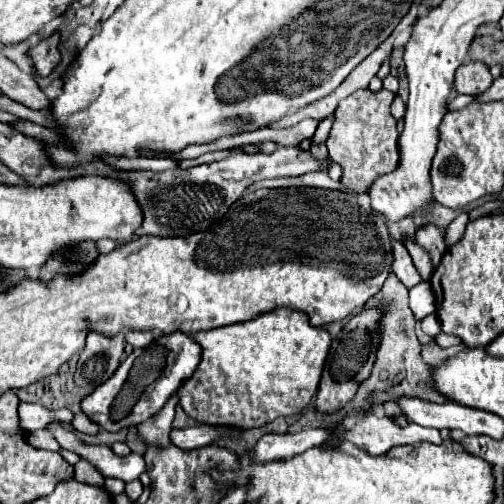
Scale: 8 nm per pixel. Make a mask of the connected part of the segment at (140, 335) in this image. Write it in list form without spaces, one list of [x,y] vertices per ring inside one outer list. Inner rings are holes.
[[[130,332],[130,334],[126,334],[126,342],[130,342],[134,348],[148,346],[152,340],[154,340],[152,332]]]

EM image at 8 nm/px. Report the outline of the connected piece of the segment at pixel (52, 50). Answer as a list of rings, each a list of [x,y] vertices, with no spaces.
[[[52,34],[50,38],[40,40],[40,44],[30,50],[32,60],[34,60],[34,68],[40,72],[40,76],[48,76],[52,72],[52,68],[60,62],[58,42],[60,42],[60,36]]]

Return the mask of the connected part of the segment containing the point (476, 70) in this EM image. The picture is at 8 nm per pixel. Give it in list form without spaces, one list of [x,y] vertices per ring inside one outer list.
[[[466,62],[456,70],[454,88],[458,94],[482,94],[490,88],[494,76],[484,62]]]

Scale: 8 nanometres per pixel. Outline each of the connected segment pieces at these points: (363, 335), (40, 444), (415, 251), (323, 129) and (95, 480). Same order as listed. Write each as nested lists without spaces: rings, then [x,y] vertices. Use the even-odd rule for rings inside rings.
[[[364,310],[362,314],[354,316],[350,322],[344,324],[342,332],[336,338],[336,344],[330,352],[330,358],[326,362],[320,388],[316,394],[316,408],[322,414],[334,414],[338,412],[346,402],[352,400],[358,384],[370,376],[374,358],[376,358],[376,346],[378,346],[378,318],[380,310]]]
[[[47,429],[26,432],[26,440],[35,448],[54,452],[61,449],[61,446]]]
[[[404,240],[404,246],[408,248],[408,252],[410,252],[410,256],[412,256],[412,260],[414,260],[414,266],[416,266],[416,270],[420,272],[420,276],[424,278],[424,280],[430,280],[430,276],[432,276],[432,264],[430,264],[430,256],[428,256],[428,252],[426,250],[422,250],[414,240]]]
[[[330,116],[330,118],[324,118],[320,124],[318,124],[318,130],[316,130],[316,134],[314,134],[314,138],[312,138],[312,144],[324,144],[326,140],[328,140],[328,136],[330,136],[330,130],[332,130],[332,124],[334,124],[334,116]]]
[[[80,460],[76,466],[76,480],[80,482],[86,482],[86,484],[94,484],[94,486],[104,486],[102,484],[102,474],[98,470],[94,470],[94,466],[86,460]]]

